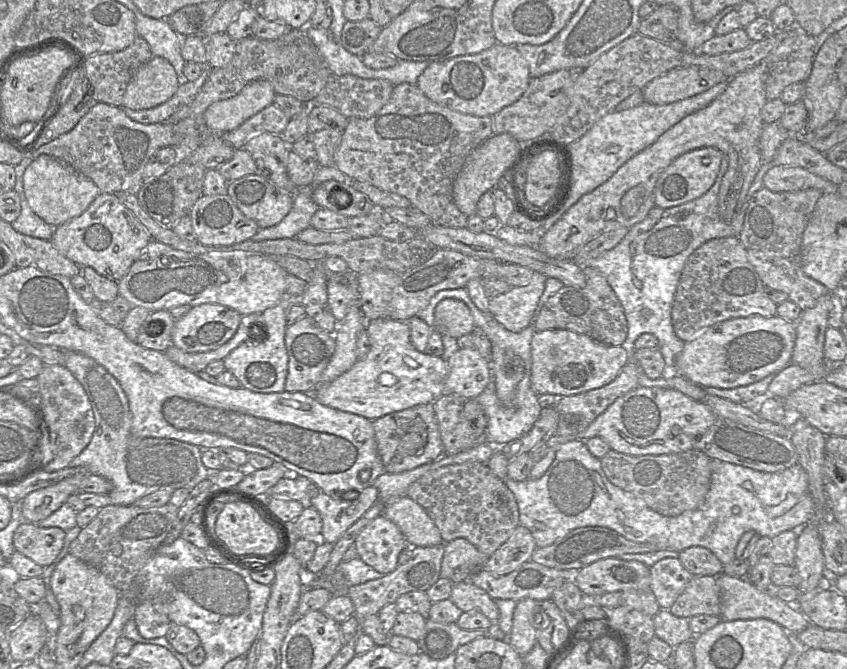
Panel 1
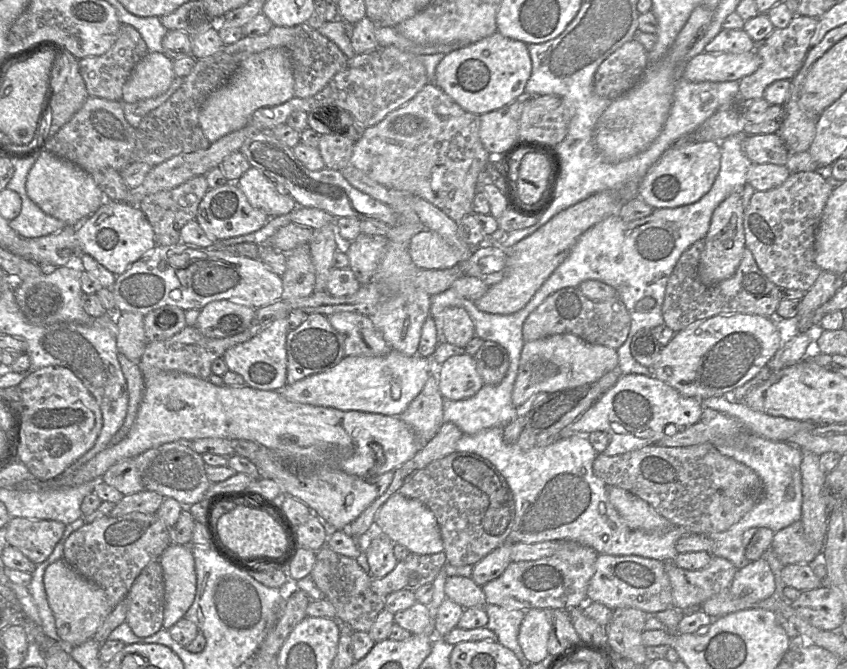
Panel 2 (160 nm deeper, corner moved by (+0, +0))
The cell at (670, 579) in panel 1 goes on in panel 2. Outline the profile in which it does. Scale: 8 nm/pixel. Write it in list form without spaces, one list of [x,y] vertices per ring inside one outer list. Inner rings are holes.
[[[713,557],[710,564],[700,570],[688,571],[674,562],[663,562],[672,590],[673,606],[679,611],[701,609],[701,605],[729,588],[737,568],[722,557]]]

